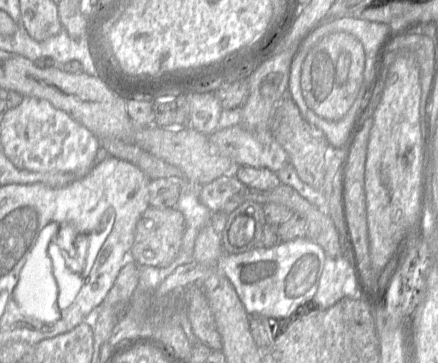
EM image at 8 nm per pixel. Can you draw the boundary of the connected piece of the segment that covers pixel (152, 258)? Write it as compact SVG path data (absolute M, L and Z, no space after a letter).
M149 205L136 224L134 241L130 250L130 260L133 260L137 265L153 267L170 265L180 251L185 228L185 217L176 208Z

